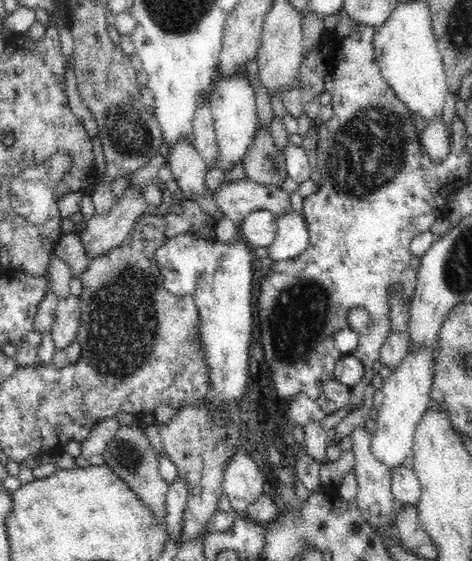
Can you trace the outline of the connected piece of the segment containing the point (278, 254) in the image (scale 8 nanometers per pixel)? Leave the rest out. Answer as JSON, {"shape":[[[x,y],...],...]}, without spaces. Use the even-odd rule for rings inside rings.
{"shape":[[[295,209],[280,214],[276,219],[277,233],[274,242],[267,247],[273,261],[296,258],[308,248],[310,242],[308,223]]]}

